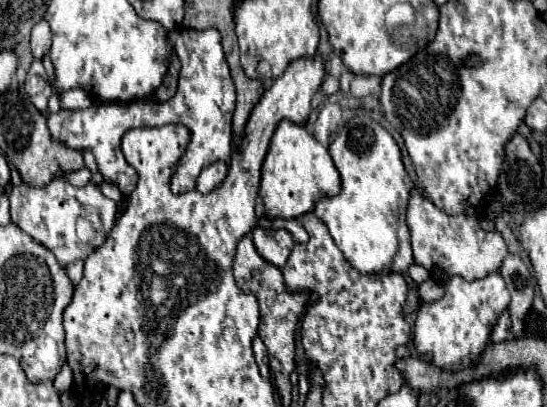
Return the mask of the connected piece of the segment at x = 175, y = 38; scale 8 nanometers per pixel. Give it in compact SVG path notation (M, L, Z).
M179 27L169 33L177 57L181 61L179 89L173 99L165 103L155 101L131 101L131 103L99 103L79 111L47 113L47 127L51 139L77 151L91 151L97 159L99 171L105 181L113 183L121 195L131 195L137 183L137 173L125 163L121 155L121 137L135 127L161 127L167 123L181 123L191 129L191 143L181 157L177 171L171 179L173 193L183 193L195 187L201 169L215 161L227 161L231 157L231 119L235 111L235 85L229 75L229 65L221 49L221 35L217 29L195 31Z

